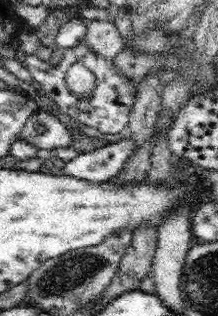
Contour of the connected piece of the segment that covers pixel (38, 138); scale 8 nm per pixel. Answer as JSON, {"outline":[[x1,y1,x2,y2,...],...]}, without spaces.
{"outline":[[39,111,31,116,21,129,19,138,23,138,37,149,71,147,71,134,67,126,51,112]]}

